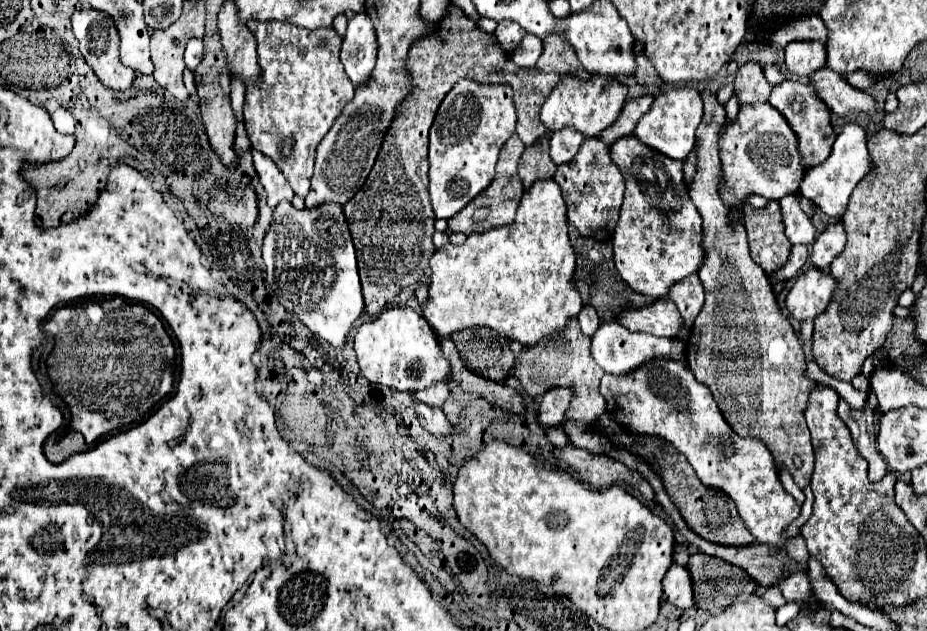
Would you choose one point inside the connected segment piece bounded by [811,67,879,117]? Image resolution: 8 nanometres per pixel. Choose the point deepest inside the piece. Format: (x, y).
(843, 98)

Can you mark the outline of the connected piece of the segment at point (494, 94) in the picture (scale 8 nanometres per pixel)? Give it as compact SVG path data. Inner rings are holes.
M461 79L445 95L429 133L429 195L437 219L451 219L491 183L499 151L503 143L515 133L515 121L517 115L513 107L513 91L509 85L485 85Z

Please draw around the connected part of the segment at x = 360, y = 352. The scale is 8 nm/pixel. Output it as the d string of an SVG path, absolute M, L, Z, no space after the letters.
M409 307L387 309L375 321L363 323L355 335L355 353L361 373L369 381L393 387L397 391L415 393L419 389L451 381L451 365L441 351L437 335L425 317Z

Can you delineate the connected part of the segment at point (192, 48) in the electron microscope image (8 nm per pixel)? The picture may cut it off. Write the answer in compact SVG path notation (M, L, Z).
M189 39L187 47L185 47L185 65L187 69L195 69L201 63L203 57L203 41L201 39Z

